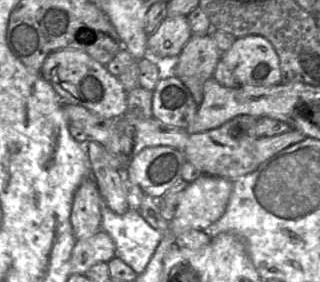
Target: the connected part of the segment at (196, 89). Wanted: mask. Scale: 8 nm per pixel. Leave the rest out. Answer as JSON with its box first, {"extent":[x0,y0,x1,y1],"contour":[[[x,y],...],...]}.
{"extent":[175,34,221,105],"contour":[[[193,34],[177,57],[175,76],[190,90],[194,101],[200,105],[203,100],[203,85],[213,77],[216,66],[221,59],[221,52],[211,34]]]}

